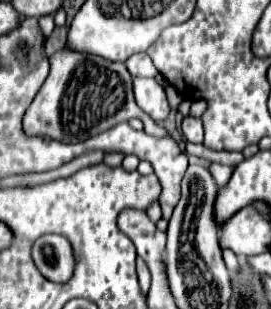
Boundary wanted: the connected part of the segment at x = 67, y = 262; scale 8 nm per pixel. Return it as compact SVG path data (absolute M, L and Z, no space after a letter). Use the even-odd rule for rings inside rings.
M43 234L31 246L31 258L39 272L49 280L63 282L71 278L73 256L69 244L59 244L59 234Z

